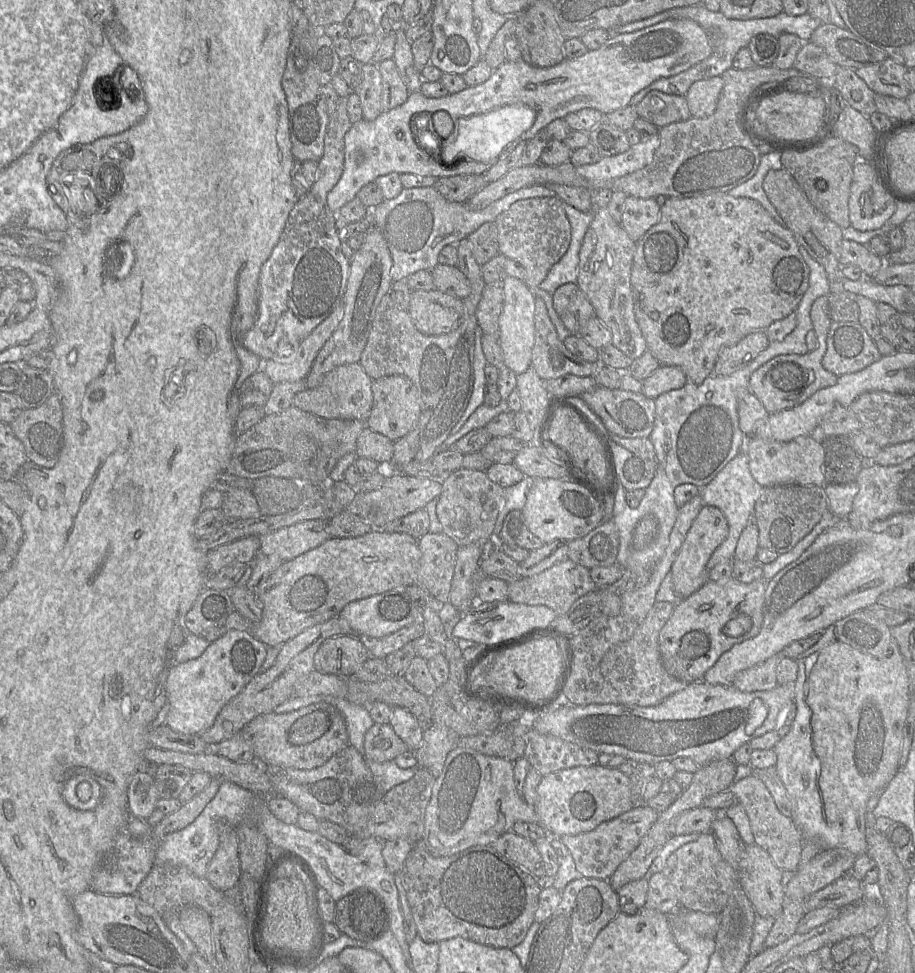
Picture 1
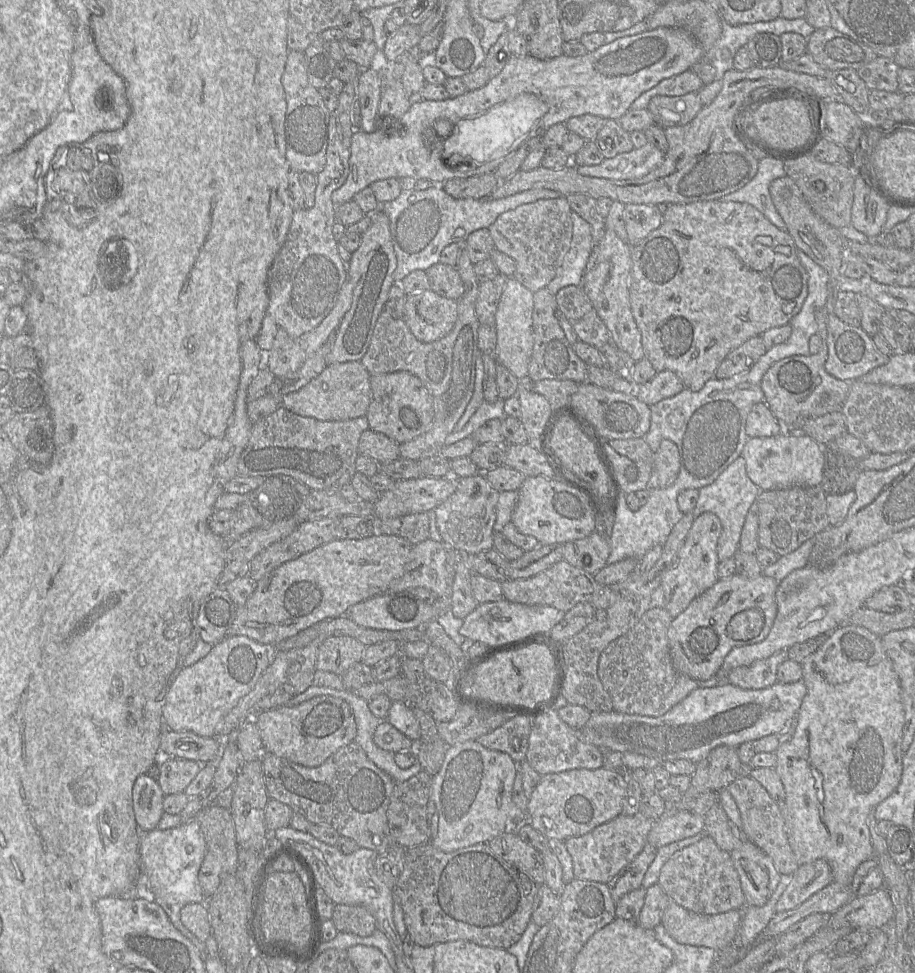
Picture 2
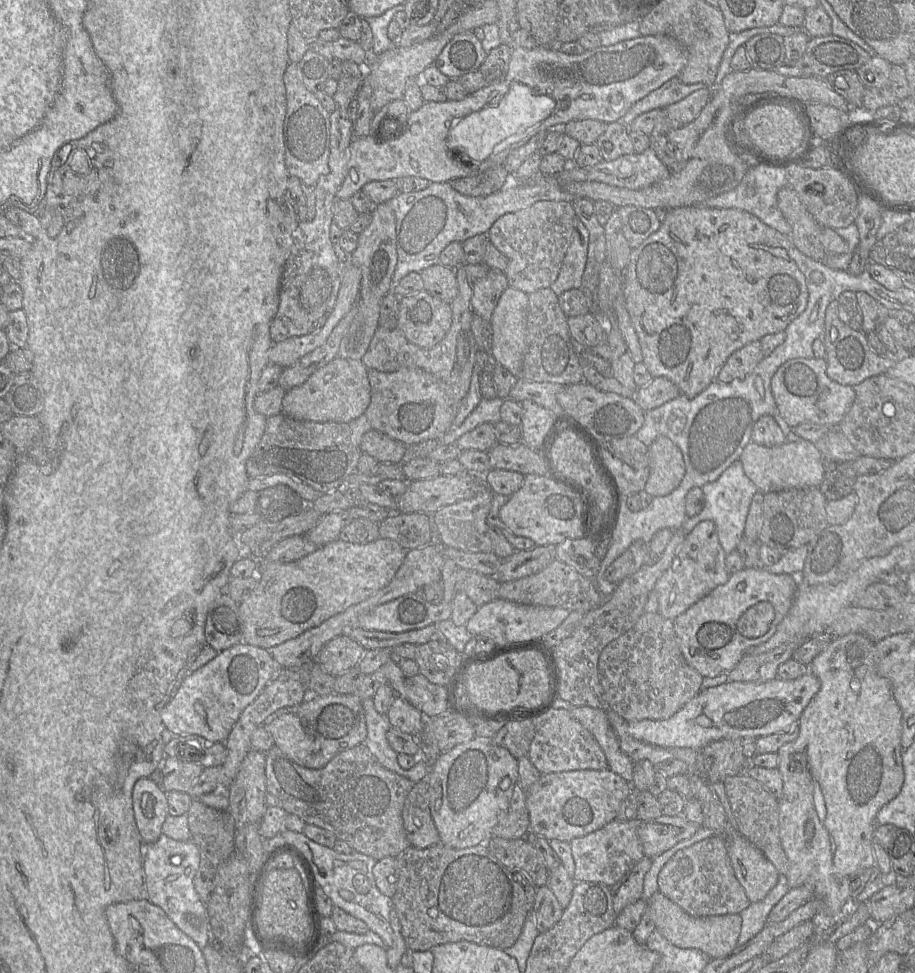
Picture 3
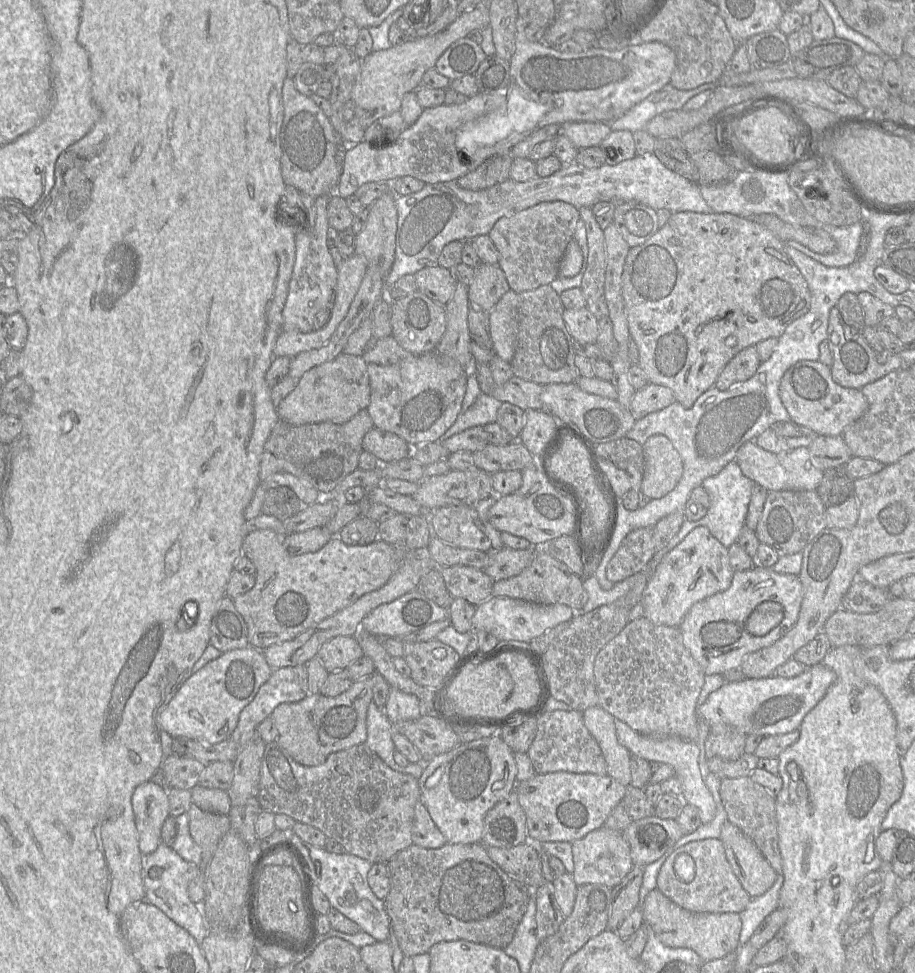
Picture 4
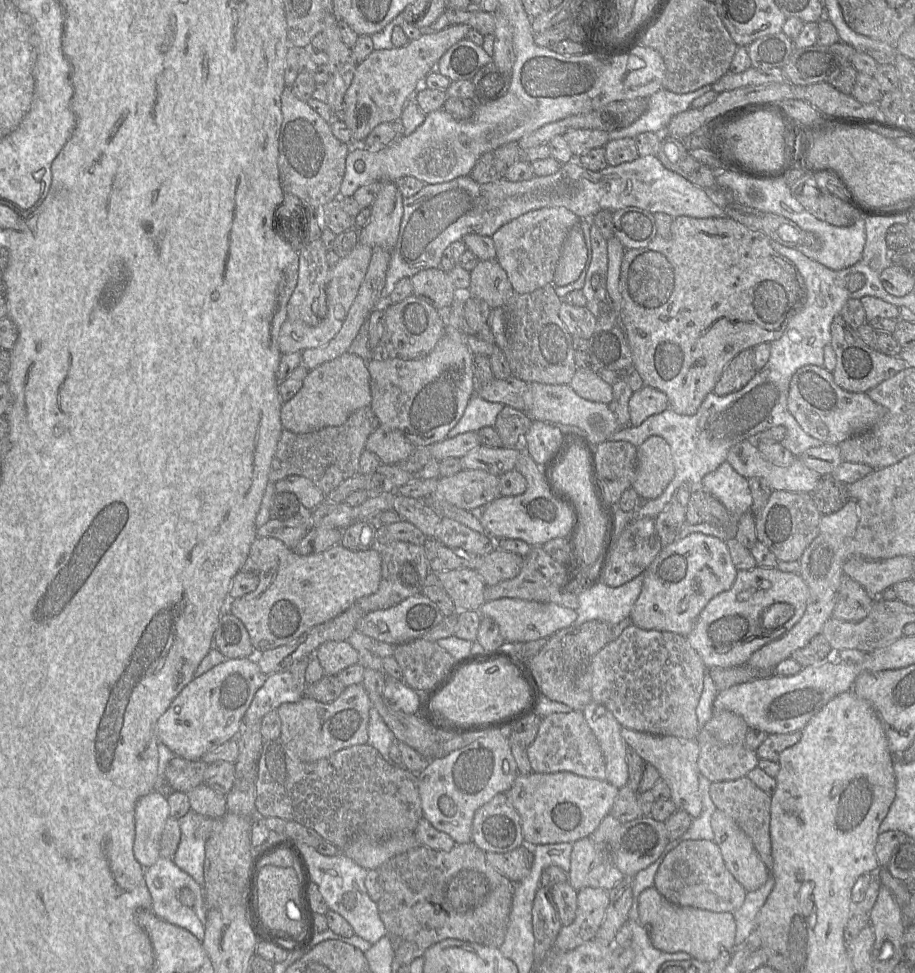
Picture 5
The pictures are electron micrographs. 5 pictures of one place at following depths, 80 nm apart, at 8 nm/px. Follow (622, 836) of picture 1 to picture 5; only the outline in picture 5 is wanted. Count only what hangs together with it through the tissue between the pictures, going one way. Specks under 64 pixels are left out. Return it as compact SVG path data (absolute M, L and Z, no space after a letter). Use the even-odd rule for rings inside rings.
M584 837L573 843L569 883L579 891L585 887L611 890L618 885L625 875L614 865L606 843L596 843L590 837Z

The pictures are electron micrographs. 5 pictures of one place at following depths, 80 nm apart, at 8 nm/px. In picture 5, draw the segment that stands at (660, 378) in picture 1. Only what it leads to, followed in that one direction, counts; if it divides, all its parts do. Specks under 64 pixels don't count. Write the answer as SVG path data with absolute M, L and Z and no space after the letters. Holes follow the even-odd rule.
M644 385L633 392L629 400L630 425L639 426L649 416L659 414L668 407L669 401L664 392Z

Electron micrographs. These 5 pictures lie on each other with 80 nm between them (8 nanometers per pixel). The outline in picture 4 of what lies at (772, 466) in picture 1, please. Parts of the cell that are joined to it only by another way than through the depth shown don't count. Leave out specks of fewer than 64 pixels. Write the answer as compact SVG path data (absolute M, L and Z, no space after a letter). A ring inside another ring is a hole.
M755 441L745 442L737 451L735 461L743 474L768 491L816 490L824 472L813 466L808 447L798 447L786 452L772 453L758 446Z

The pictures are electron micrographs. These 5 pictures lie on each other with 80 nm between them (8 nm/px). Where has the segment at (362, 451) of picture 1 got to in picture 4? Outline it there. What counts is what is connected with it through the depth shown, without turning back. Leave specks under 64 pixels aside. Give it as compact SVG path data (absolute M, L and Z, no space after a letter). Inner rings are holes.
M376 427L365 434L362 448L373 454L380 464L406 459L413 451L413 447L403 438Z

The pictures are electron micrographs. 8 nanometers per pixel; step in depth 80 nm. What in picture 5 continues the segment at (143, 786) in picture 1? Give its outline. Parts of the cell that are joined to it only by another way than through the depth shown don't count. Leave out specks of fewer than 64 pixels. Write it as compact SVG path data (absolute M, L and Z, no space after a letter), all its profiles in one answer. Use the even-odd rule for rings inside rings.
M152 791L135 805L135 839L133 853L143 868L149 868L160 858L160 840L169 817L167 798Z

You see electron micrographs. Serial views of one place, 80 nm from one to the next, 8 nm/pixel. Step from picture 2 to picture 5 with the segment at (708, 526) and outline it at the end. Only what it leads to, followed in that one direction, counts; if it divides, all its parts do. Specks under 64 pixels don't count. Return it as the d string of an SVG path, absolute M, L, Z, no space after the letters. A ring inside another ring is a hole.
M701 532L690 533L685 538L663 547L644 571L641 593L630 612L632 623L644 630L668 631L687 637L707 603L732 587L737 572L725 541Z

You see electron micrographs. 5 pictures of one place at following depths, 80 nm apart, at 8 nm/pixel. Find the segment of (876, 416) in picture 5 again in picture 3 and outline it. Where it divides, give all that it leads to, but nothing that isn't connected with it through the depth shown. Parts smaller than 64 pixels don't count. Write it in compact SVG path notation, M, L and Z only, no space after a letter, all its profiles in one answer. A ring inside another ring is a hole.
M794 358L784 362L771 379L771 390L777 407L777 416L785 428L801 423L815 423L838 428L852 406L854 388L839 384L826 373L827 361L823 358Z

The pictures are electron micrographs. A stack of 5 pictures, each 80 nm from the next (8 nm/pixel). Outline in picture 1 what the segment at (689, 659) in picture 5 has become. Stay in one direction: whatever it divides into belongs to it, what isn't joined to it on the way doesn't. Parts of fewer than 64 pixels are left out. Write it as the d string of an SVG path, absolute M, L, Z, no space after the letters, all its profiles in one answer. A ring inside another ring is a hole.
M667 601L655 602L633 636L611 647L603 656L600 662L600 671L619 693L619 704L641 707L655 706L674 693L685 689L689 684L673 677L666 671L659 651L659 633L672 615L674 608L675 604Z

